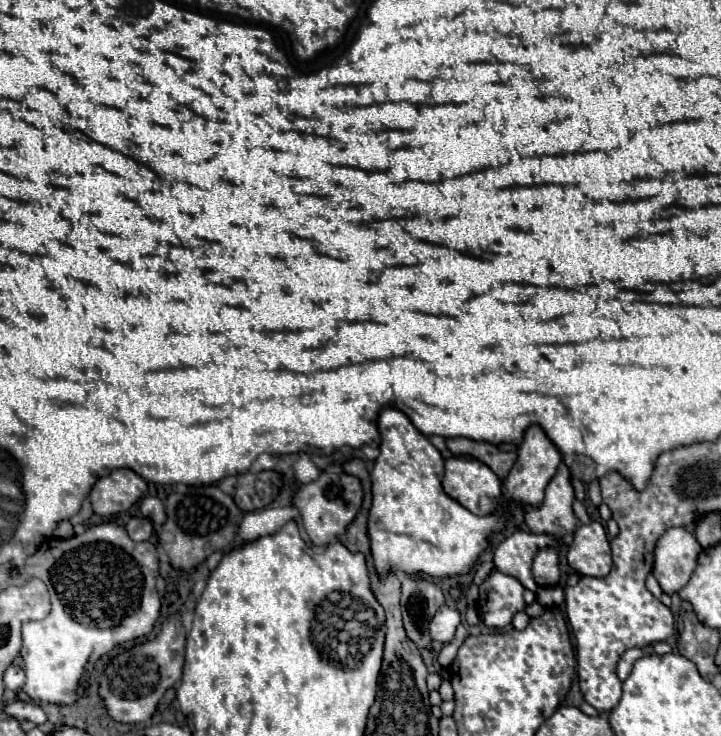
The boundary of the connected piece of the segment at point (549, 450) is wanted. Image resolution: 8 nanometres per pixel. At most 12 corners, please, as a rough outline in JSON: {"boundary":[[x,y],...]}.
{"boundary":[[532,424],[504,486],[508,500],[538,506],[562,460]]}

